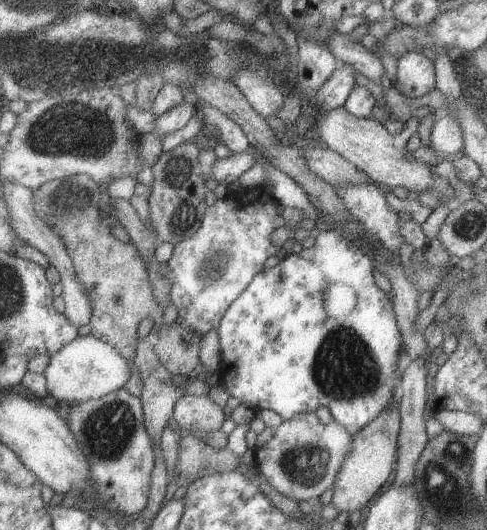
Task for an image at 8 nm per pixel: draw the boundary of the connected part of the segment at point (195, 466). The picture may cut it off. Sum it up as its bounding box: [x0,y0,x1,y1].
[178,435,242,479]

